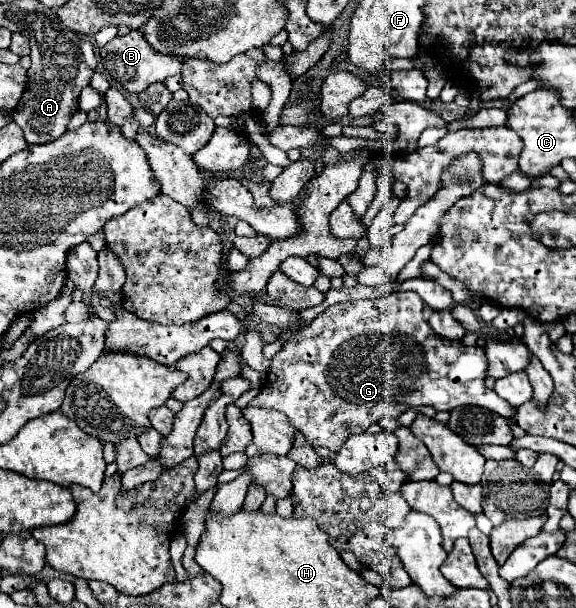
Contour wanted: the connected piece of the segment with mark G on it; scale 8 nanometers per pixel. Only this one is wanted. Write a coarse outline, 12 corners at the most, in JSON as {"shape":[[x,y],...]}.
{"shape":[[416,292],[326,308],[248,406],[338,452],[408,408],[514,408]]}

